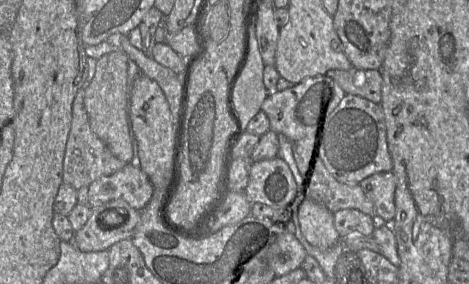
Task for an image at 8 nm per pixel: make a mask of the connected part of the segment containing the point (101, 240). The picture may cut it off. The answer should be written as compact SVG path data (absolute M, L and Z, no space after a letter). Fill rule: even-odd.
M123 199L112 200L91 208L86 224L74 233L72 243L82 252L107 251L115 243L131 239L141 220L141 211L132 208Z

